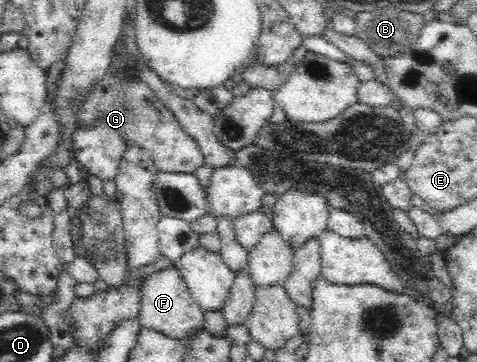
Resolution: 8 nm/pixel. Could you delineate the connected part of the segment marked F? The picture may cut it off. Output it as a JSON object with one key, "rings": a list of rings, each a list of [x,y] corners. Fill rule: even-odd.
{"rings":[[[173,266],[148,275],[138,286],[137,297],[139,298],[138,315],[141,316],[143,328],[159,330],[167,334],[167,337],[180,339],[192,330],[202,327],[205,312],[190,295],[180,271]]]}

